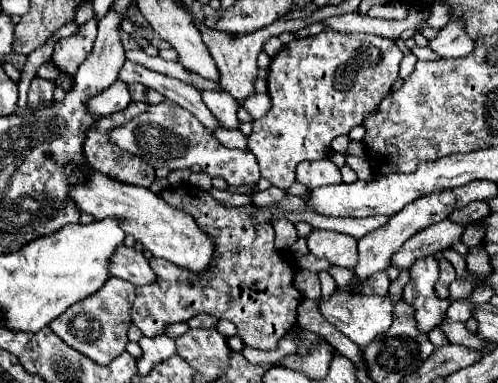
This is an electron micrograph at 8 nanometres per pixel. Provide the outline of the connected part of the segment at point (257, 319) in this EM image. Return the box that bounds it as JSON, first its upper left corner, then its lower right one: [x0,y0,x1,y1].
[131,185,301,349]

